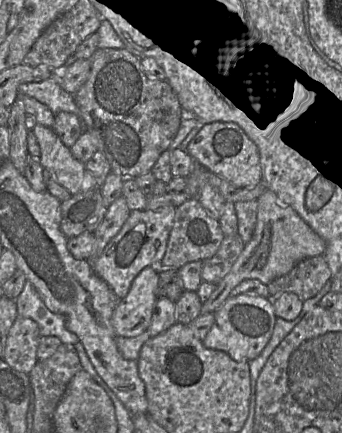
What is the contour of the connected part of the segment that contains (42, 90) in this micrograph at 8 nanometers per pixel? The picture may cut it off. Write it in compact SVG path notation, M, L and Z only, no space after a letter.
M58 74L42 81L23 83L18 87L20 95L26 95L46 105L53 114L69 112L80 117L80 110L74 95L66 92L60 85Z

